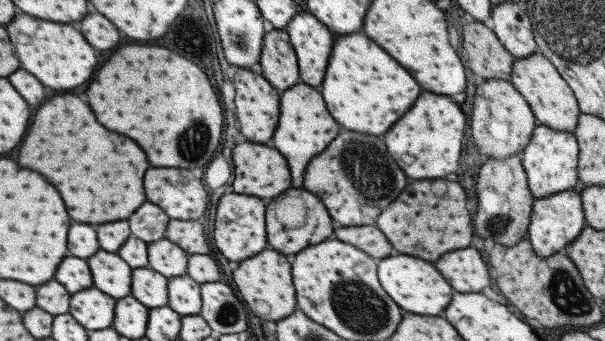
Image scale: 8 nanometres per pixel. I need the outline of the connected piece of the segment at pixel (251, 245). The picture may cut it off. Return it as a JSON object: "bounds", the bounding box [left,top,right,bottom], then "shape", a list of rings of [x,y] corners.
{"bounds":[213,194,267,262],"shape":[[[225,194],[223,198],[219,198],[217,212],[215,212],[213,242],[227,260],[241,262],[245,258],[255,256],[267,246],[265,232],[263,232],[263,210],[265,210],[265,204],[255,196]]]}

